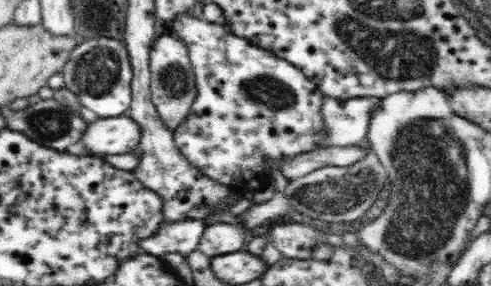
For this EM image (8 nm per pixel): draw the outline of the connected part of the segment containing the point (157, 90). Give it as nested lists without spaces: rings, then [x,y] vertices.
[[[170,35],[158,37],[150,51],[150,97],[163,126],[173,132],[186,122],[192,104],[197,96],[195,73],[192,68],[188,49]]]

